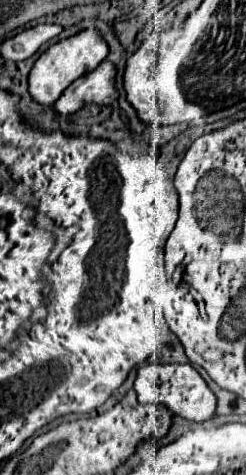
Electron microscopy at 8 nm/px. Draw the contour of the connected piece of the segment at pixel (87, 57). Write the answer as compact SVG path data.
M85 30L75 34L73 38L67 40L59 40L57 44L53 44L43 56L37 58L37 62L31 68L29 74L29 94L35 102L43 104L43 106L51 106L53 102L57 102L57 98L63 94L63 90L77 78L81 78L83 74L95 70L109 54L107 44L99 38L99 34L95 30Z

